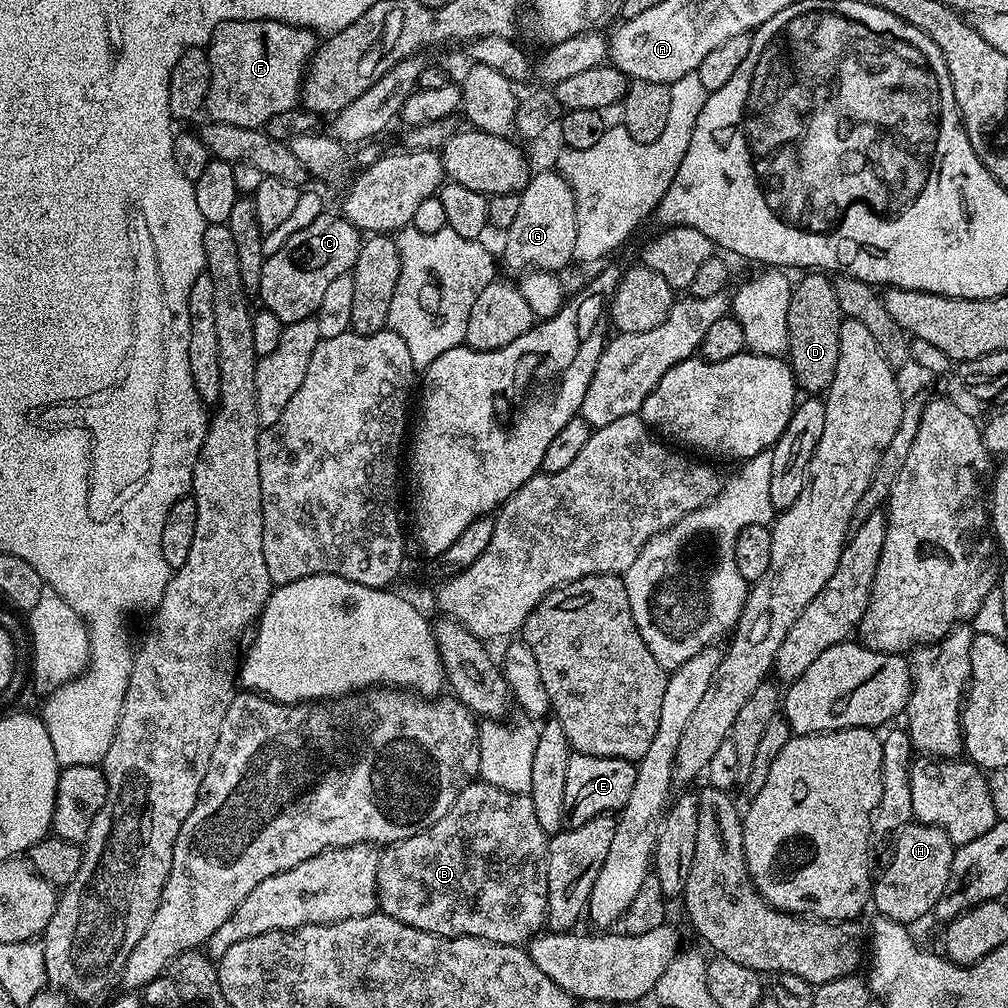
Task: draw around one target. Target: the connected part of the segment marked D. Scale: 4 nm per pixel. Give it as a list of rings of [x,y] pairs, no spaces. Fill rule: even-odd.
[[[812,270],[801,276],[804,277],[800,281],[795,281],[790,314],[786,314],[786,326],[790,326],[786,359],[801,393],[824,394],[834,382],[834,370],[838,370],[838,334],[842,313],[836,285],[823,271]]]

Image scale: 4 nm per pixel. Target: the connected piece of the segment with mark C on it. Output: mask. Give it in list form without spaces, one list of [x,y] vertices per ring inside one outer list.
[[[325,214],[314,218],[314,222],[298,230],[298,234],[290,234],[278,254],[264,257],[258,293],[258,299],[264,303],[261,305],[285,326],[315,317],[316,307],[322,302],[330,282],[349,275],[356,265],[361,243],[360,229],[345,220],[343,215]]]

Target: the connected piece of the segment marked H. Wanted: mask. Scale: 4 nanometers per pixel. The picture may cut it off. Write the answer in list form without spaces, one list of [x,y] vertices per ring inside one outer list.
[[[913,822],[895,833],[892,846],[892,857],[884,873],[875,877],[870,900],[874,908],[876,904],[875,911],[879,915],[908,926],[911,920],[920,920],[927,912],[929,915],[935,909],[938,898],[946,892],[954,845],[938,826]]]

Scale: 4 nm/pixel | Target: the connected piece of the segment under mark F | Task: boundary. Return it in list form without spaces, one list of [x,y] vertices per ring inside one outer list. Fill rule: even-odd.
[[[227,20],[222,22],[207,42],[210,58],[210,90],[204,103],[207,115],[230,126],[263,128],[276,114],[297,107],[306,69],[318,47],[317,33],[309,28],[296,28],[280,20]]]

